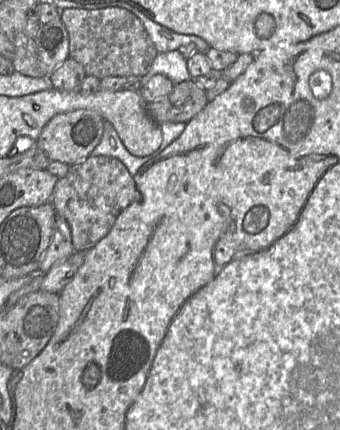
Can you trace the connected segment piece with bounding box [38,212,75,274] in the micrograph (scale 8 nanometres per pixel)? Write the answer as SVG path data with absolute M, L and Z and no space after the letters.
M55 212L53 236L41 258L38 271L45 274L56 262L66 259L74 252L70 226L63 217Z

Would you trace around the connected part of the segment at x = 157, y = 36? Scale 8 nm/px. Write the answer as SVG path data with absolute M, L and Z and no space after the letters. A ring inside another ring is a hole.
M111 3L109 7L124 8L133 13L143 23L158 53L166 53L177 50L180 46L194 43L198 51L206 53L210 48L209 44L197 35L176 33L165 26L162 26L127 3Z

